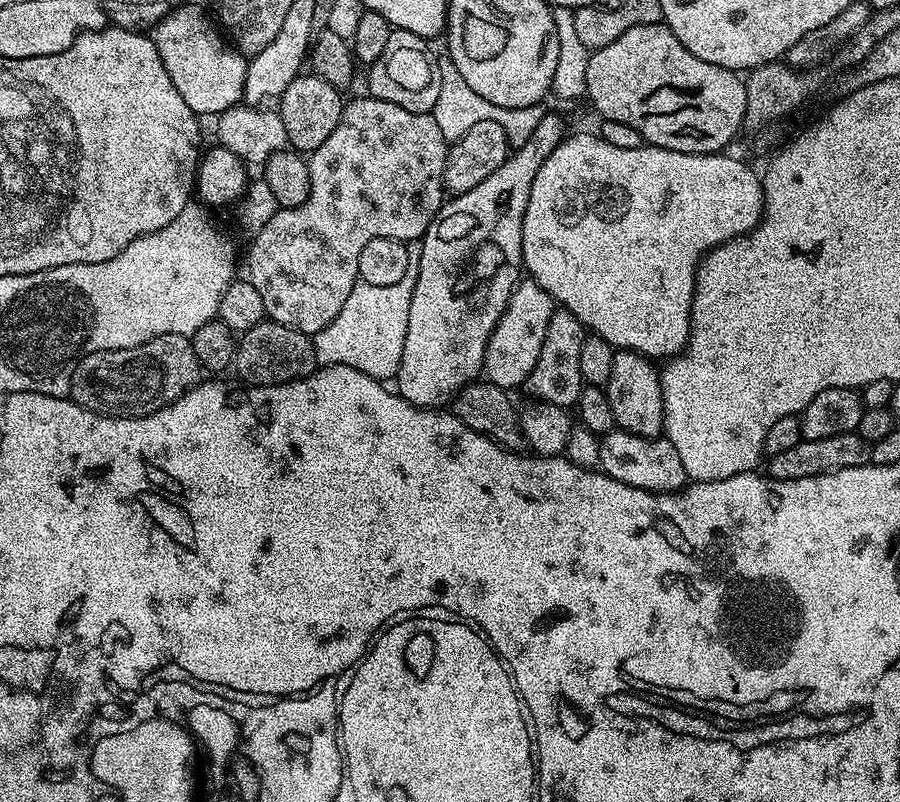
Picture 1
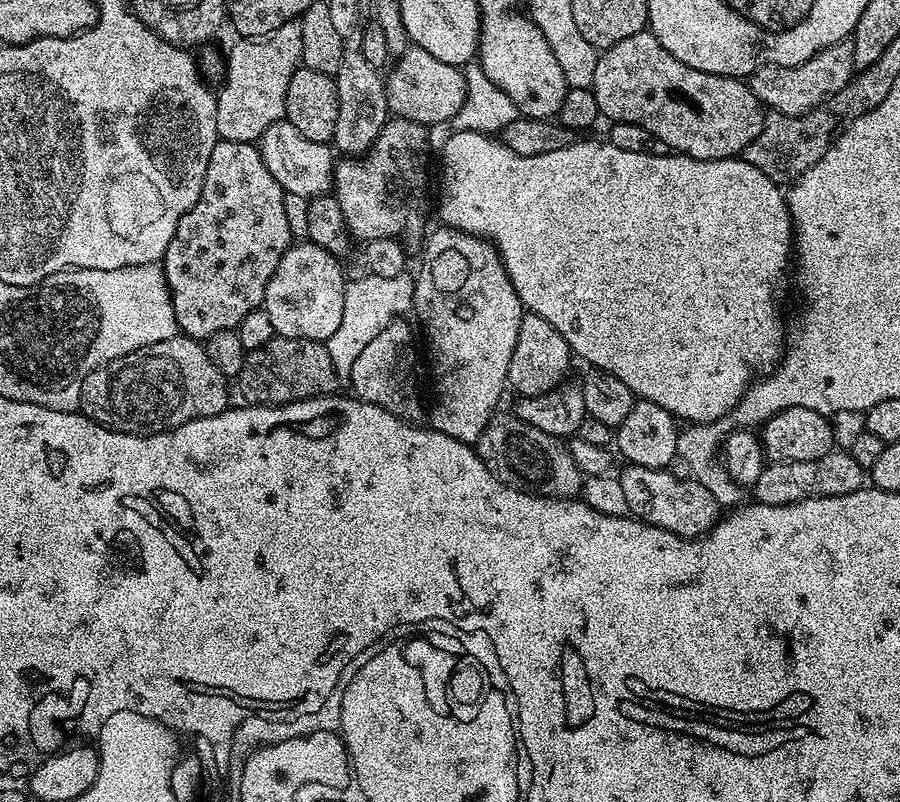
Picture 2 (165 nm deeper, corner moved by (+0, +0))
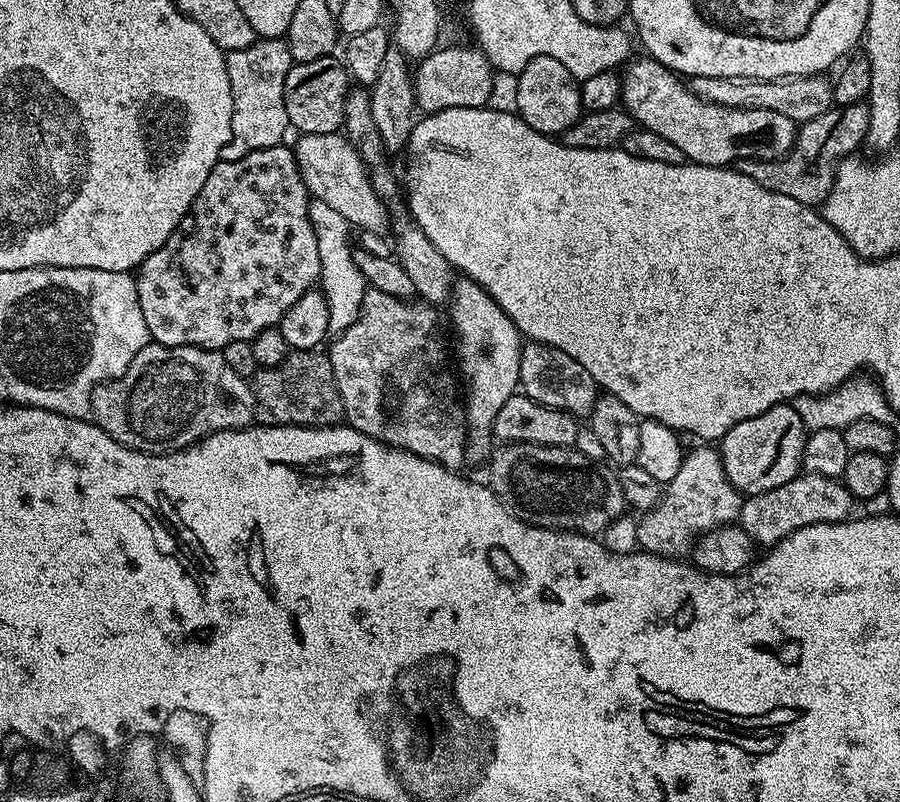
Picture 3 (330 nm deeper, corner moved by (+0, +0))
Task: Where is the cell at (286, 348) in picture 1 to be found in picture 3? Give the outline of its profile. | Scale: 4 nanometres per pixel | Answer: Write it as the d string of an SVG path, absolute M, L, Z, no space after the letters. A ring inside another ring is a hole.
M289 351L278 366L259 369L250 383L256 403L256 420L261 425L331 428L344 420L344 407L334 382L334 370L323 351Z

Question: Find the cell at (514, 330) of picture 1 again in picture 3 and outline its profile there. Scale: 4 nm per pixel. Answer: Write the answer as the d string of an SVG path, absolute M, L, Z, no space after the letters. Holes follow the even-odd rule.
M528 342L520 350L520 387L519 391L534 402L551 408L563 408L577 418L588 418L598 395L598 386L590 378L590 370L582 362L574 362L570 354L562 354L549 344Z

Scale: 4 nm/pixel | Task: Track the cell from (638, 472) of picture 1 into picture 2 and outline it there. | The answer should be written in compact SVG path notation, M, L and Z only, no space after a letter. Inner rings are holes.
M628 464L625 469L624 473L619 473L618 479L626 493L628 511L644 523L653 524L685 538L699 538L711 532L716 521L721 519L721 501L699 480L679 480L668 468Z

